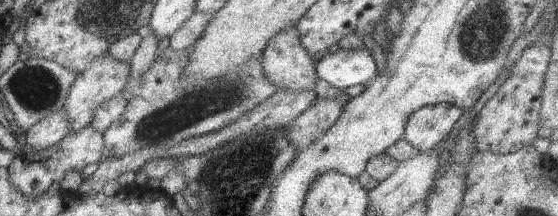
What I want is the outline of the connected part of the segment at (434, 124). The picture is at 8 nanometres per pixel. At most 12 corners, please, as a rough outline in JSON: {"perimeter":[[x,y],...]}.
{"perimeter":[[446,103],[408,118],[402,138],[419,151],[442,144],[465,112]]}

